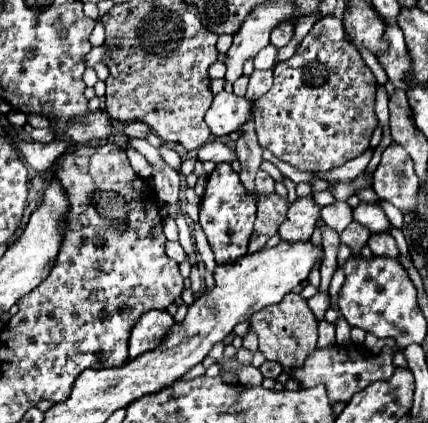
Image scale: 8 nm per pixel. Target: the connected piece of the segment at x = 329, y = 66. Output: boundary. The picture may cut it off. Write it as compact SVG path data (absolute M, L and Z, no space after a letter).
M325 16L325 18L321 18L321 20L311 28L311 32L299 42L299 46L295 48L295 54L293 54L289 60L277 64L277 66L273 68L273 78L275 78L275 82L273 82L271 90L269 90L265 96L261 96L257 102L253 102L253 116L255 116L257 136L259 136L259 144L261 144L263 148L271 150L271 152L273 152L277 158L281 158L283 162L289 162L289 164L293 164L295 168L299 168L299 170L309 170L309 172L323 172L323 170L331 170L331 168L335 168L335 166L343 166L347 160L353 160L353 158L361 156L361 154L369 148L371 132L373 132L373 128L375 128L375 124L377 124L377 116L375 116L375 110L373 110L377 84L375 84L373 72L365 66L365 62L363 62L363 58L359 56L357 48L347 40L343 22L341 22L339 18L335 18L335 16Z

